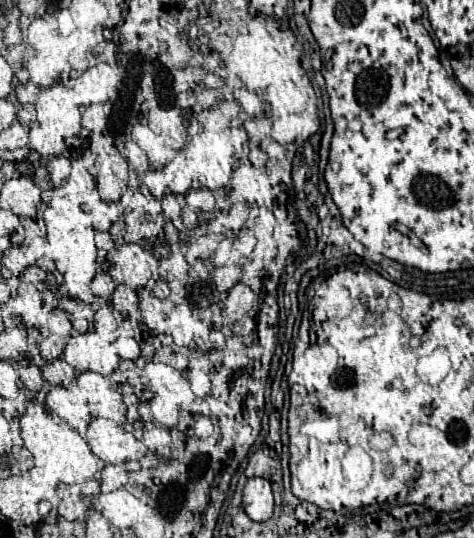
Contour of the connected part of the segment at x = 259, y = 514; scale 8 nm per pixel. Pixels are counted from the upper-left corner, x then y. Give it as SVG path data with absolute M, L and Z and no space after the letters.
M249 478L243 490L243 508L255 522L269 520L273 514L273 492L265 478Z

